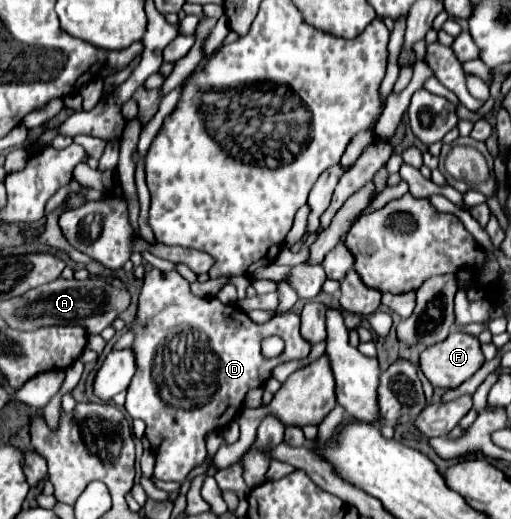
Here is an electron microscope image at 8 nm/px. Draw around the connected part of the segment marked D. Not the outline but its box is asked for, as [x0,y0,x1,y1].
[126,268,312,482]

